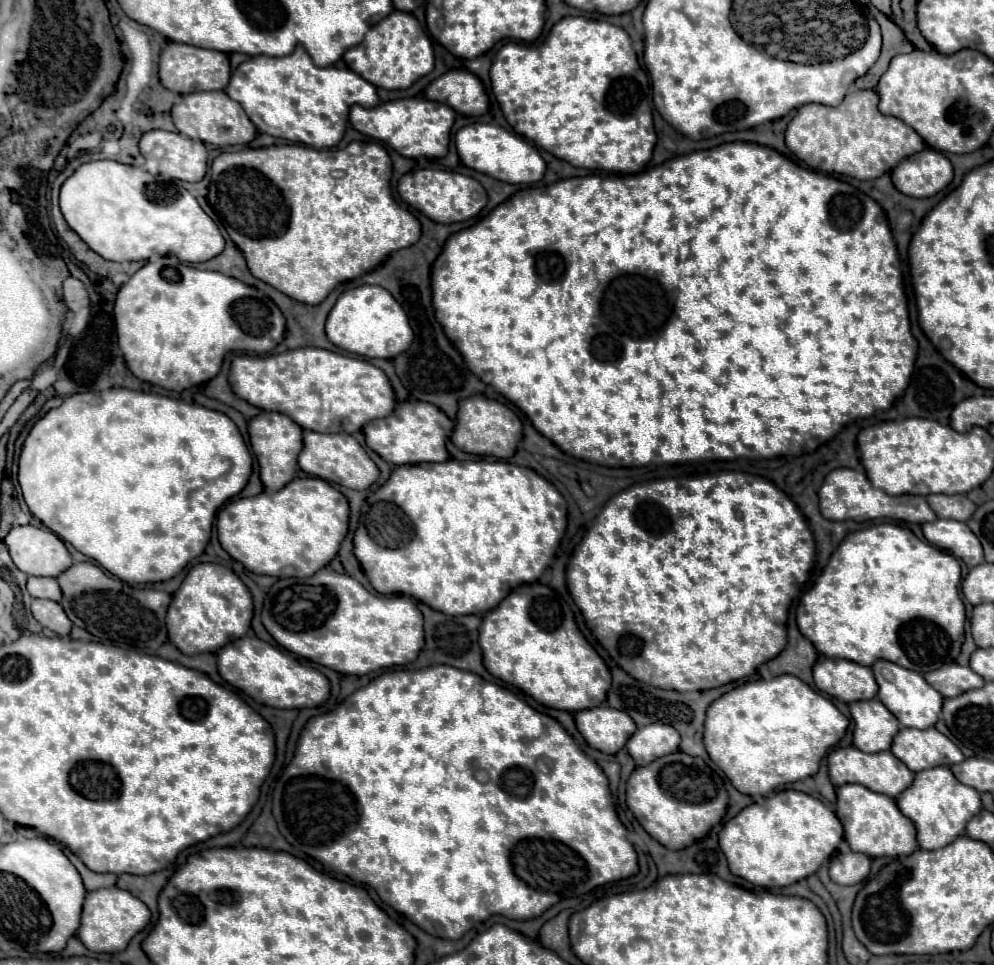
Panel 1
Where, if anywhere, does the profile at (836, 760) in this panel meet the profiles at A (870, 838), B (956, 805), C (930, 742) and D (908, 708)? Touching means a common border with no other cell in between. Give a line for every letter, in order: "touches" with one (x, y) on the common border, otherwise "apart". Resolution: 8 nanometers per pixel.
A: touches (868, 789)
B: touches (907, 787)
C: touches (902, 761)
D: apart

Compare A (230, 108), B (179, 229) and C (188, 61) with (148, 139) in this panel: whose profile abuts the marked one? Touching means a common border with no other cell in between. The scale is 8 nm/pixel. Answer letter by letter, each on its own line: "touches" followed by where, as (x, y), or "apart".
A: touches (195, 139)
B: touches (164, 176)
C: apart

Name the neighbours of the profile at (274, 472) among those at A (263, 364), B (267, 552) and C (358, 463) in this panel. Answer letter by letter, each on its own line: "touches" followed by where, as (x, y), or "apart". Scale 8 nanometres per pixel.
A: touches (285, 415)
B: touches (281, 487)
C: touches (301, 451)

